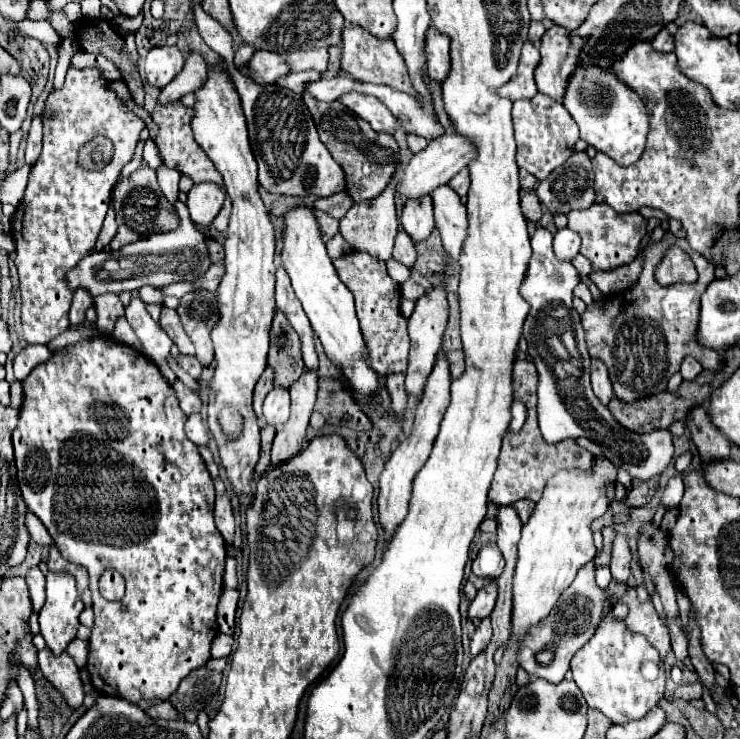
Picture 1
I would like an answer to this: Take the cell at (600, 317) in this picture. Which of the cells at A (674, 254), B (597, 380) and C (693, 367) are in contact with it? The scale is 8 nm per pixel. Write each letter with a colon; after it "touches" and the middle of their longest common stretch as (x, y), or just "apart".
A: touches (689, 258)
B: touches (608, 372)
C: touches (693, 358)

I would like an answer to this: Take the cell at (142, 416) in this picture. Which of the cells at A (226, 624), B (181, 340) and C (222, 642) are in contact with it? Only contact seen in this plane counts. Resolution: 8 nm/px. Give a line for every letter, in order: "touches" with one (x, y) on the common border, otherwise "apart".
A: touches (216, 610)
B: apart
C: touches (211, 643)

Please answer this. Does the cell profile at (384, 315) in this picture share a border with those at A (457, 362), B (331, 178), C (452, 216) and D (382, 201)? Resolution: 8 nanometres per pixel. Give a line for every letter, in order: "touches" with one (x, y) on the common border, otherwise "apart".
A: apart
B: apart
C: apart
D: touches (369, 255)

